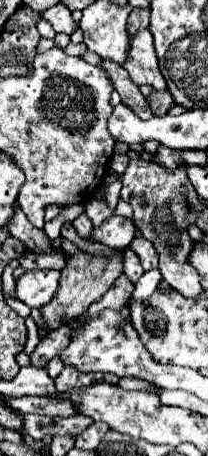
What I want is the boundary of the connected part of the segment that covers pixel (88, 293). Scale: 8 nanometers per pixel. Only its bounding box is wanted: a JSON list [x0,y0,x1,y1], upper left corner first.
[40,253,122,331]

